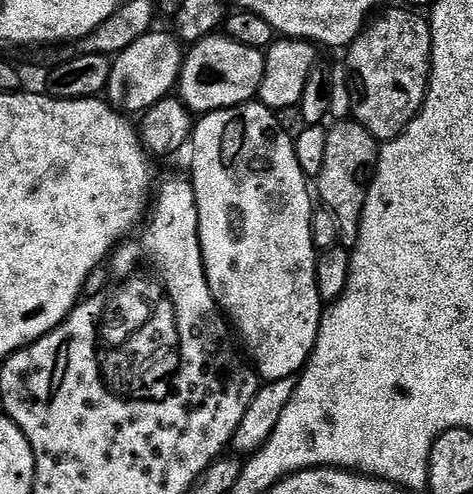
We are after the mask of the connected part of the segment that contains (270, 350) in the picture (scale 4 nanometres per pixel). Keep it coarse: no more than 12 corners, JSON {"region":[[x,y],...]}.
{"region":[[260,103],[193,126],[205,278],[264,381],[323,302],[315,201]]}

